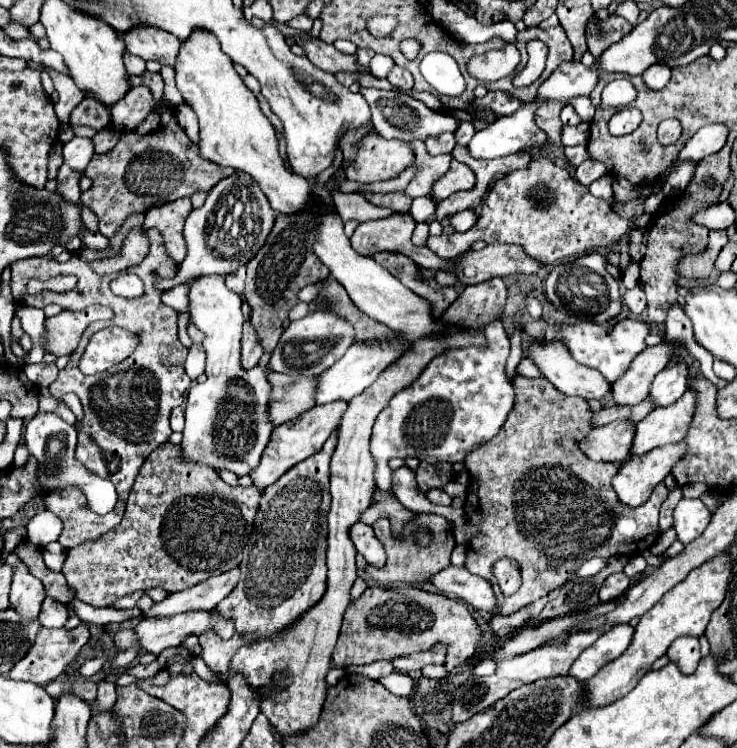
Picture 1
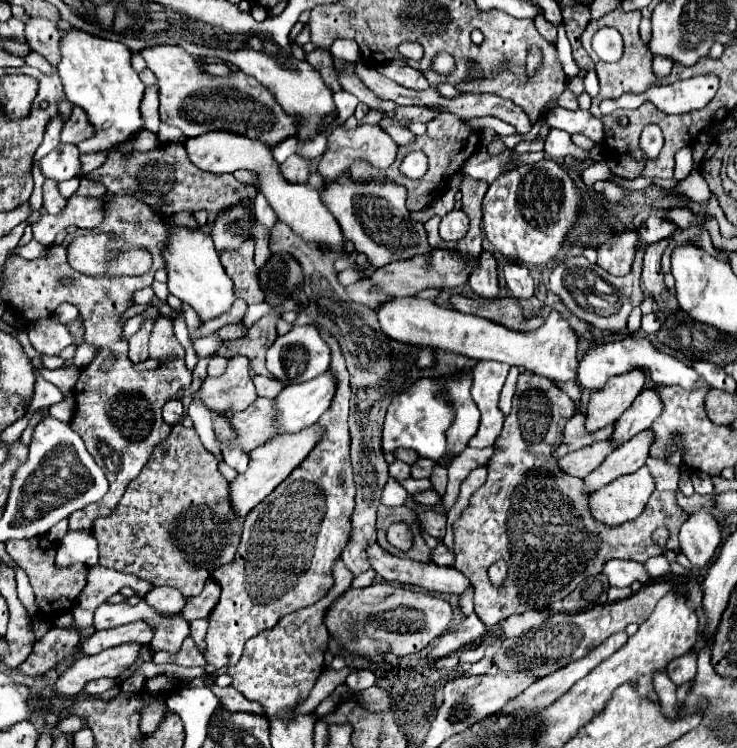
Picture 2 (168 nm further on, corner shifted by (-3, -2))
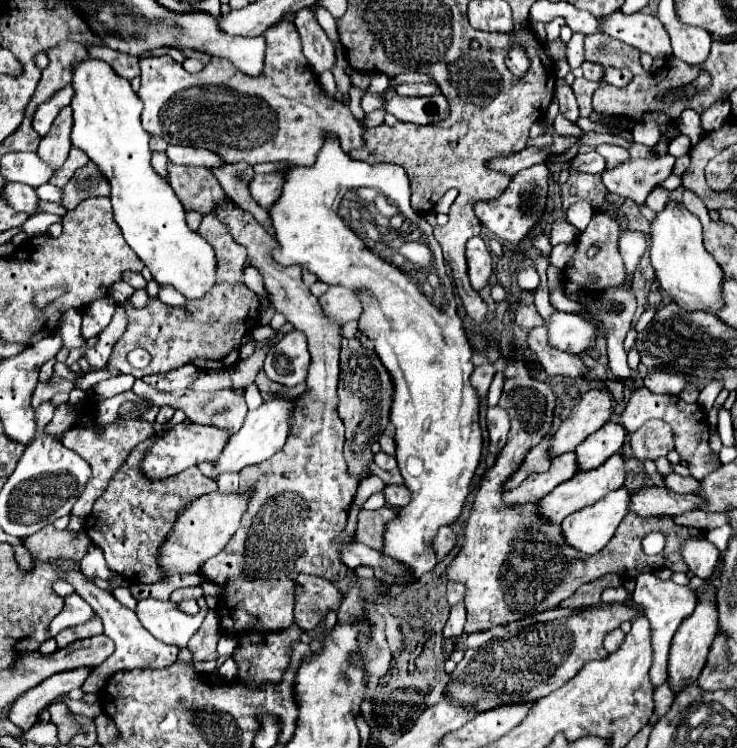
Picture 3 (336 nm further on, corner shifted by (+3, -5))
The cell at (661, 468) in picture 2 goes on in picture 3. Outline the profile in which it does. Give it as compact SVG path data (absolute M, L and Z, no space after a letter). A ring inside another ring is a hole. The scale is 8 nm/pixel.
M647 421L631 435L631 451L641 465L645 461L655 463L659 457L667 457L667 453L673 449L675 435L665 421Z

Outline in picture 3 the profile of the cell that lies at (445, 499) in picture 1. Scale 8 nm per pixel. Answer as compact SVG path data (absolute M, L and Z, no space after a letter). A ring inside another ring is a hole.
M387 485L383 495L391 507L405 507L409 503L409 489L405 485Z

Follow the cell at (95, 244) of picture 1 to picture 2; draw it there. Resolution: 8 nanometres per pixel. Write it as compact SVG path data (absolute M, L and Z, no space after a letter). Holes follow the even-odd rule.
M45 180L43 182L43 208L49 214L59 214L65 208L67 200L59 194L57 182L55 180Z

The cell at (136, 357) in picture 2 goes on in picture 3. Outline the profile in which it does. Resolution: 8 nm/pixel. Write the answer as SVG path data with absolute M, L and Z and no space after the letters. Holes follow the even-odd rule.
M205 215L197 233L205 241L209 241L209 245L215 249L215 255L217 255L217 283L215 283L213 291L209 295L205 295L205 299L187 301L187 305L181 307L181 309L169 307L169 305L161 303L159 299L149 299L147 307L143 307L143 309L133 309L129 303L125 303L127 315L129 315L129 327L123 333L123 337L113 345L113 350L108 361L111 367L116 367L121 373L131 373L131 375L135 375L139 379L139 377L151 375L151 373L167 373L167 371L173 371L173 369L177 369L181 365L187 365L187 363L193 363L195 367L199 367L203 371L209 371L209 369L227 369L227 367L231 367L239 359L239 357L227 357L227 355L235 353L239 349L241 337L251 327L255 327L257 321L259 321L259 299L243 283L243 273L241 273L243 263L247 261L247 251L245 251L245 247L241 243L237 243L233 239L233 235L229 233L229 227L217 215ZM135 347L147 349L151 353L151 363L145 369L133 369L127 363L127 353L133 351Z

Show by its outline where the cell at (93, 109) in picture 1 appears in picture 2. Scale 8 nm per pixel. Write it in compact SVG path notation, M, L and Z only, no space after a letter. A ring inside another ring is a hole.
M73 108L69 120L65 122L61 130L61 142L63 144L79 144L85 138L91 138L91 124L87 122L87 116L83 114L83 108Z

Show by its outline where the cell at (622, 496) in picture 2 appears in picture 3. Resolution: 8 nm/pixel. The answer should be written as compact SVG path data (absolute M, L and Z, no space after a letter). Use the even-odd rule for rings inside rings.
M623 485L623 487L615 489L615 491L611 491L609 495L601 497L597 503L593 503L589 507L583 507L583 509L575 511L573 515L569 515L561 523L565 541L569 541L569 545L577 547L585 555L595 555L597 551L601 551L609 543L609 539L617 531L619 523L623 521L623 517L629 513L629 507L631 507L631 491Z

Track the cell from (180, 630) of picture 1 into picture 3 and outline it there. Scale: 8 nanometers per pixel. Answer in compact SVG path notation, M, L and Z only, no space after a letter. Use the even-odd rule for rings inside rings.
M81 667L81 669L71 669L71 671L65 671L65 673L57 673L49 679L45 679L43 683L29 689L19 699L15 699L15 703L11 705L9 719L17 727L27 731L35 723L39 713L43 709L47 709L53 701L63 699L73 689L81 689L83 683L87 681L87 677L91 675L91 671L93 671L91 667Z

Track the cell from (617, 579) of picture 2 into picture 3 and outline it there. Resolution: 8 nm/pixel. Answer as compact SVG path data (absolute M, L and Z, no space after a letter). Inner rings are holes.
M639 573L636 577L636 587L632 595L634 603L643 611L643 615L649 619L653 629L653 667L651 667L651 683L655 687L663 685L667 681L667 655L671 647L671 639L681 625L681 621L693 613L697 595L689 587L675 585L673 581L663 581L655 577L653 573Z

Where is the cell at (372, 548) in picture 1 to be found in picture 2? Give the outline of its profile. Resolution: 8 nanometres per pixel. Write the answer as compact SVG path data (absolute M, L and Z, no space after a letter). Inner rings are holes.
M377 542L367 548L367 556L373 570L387 582L413 584L431 592L451 592L451 594L463 594L469 588L469 580L455 568L437 566L433 562L399 558L379 548Z

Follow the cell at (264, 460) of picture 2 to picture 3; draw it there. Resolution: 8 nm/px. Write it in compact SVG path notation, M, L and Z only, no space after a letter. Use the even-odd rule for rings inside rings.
M213 491L191 503L191 507L179 517L175 529L161 547L161 567L165 567L167 575L197 573L201 563L205 563L205 559L217 555L237 531L239 521L249 505L249 499L251 499L251 491L241 491L241 493Z

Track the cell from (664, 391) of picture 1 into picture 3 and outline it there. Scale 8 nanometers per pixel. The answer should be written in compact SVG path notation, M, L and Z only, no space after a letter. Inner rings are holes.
M605 423L599 431L591 433L577 449L577 459L579 459L579 467L581 471L587 469L595 469L599 465L603 465L613 453L617 453L623 447L625 441L625 425L621 423Z

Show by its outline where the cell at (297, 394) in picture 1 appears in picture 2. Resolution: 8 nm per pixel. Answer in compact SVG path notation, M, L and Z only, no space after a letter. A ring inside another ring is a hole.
M257 398L247 410L237 412L229 418L229 426L235 432L235 438L229 442L219 442L219 450L223 452L223 444L231 444L243 448L243 452L251 452L255 446L265 444L269 438L275 436L273 428L273 408L275 400Z

